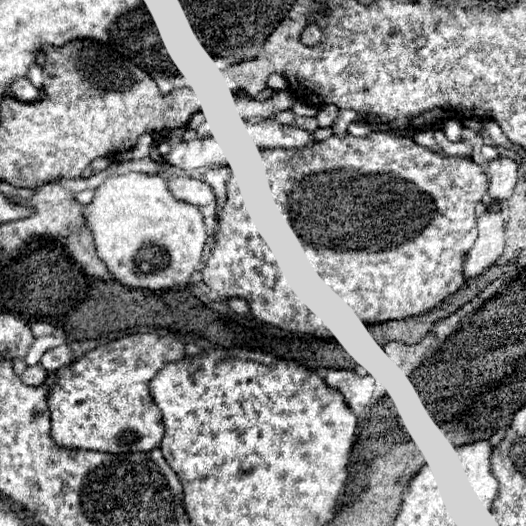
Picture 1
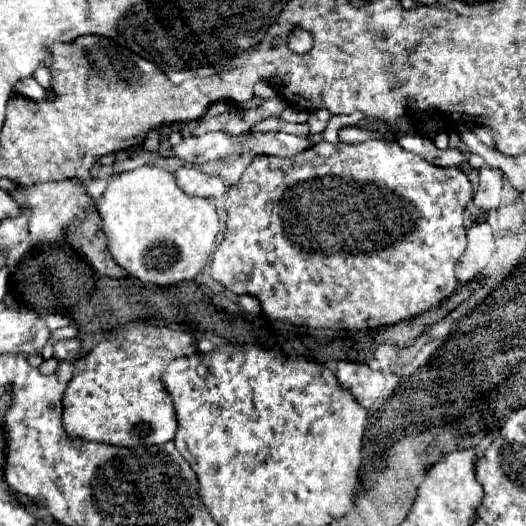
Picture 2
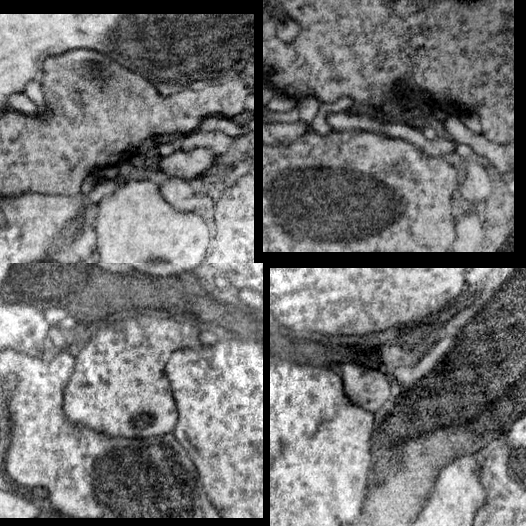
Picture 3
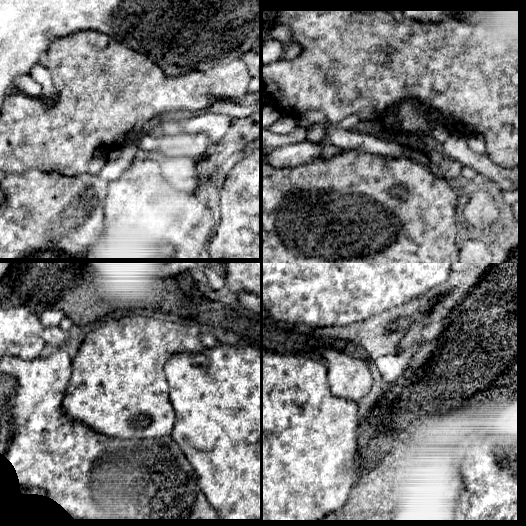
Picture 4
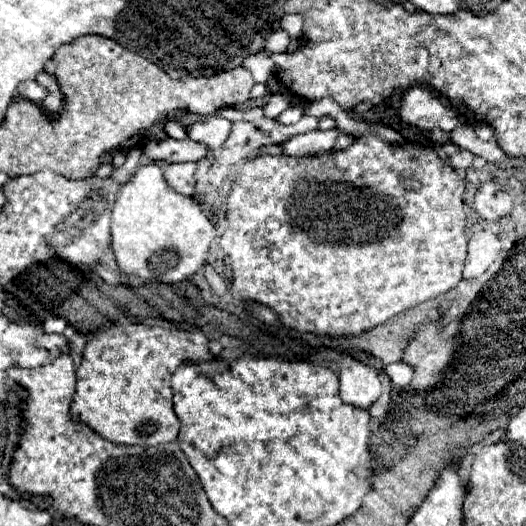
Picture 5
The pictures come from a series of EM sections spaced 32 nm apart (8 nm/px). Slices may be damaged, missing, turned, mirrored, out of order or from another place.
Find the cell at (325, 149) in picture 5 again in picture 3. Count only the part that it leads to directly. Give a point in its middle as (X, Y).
(272, 135)

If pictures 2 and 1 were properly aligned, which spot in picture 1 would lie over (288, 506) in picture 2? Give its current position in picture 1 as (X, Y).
(277, 512)

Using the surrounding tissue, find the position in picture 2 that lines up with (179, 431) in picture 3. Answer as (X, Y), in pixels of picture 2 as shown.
(180, 440)

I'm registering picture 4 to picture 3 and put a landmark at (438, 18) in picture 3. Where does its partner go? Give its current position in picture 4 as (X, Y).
(442, 40)

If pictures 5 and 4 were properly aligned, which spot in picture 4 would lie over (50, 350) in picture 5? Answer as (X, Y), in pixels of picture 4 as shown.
(46, 343)

